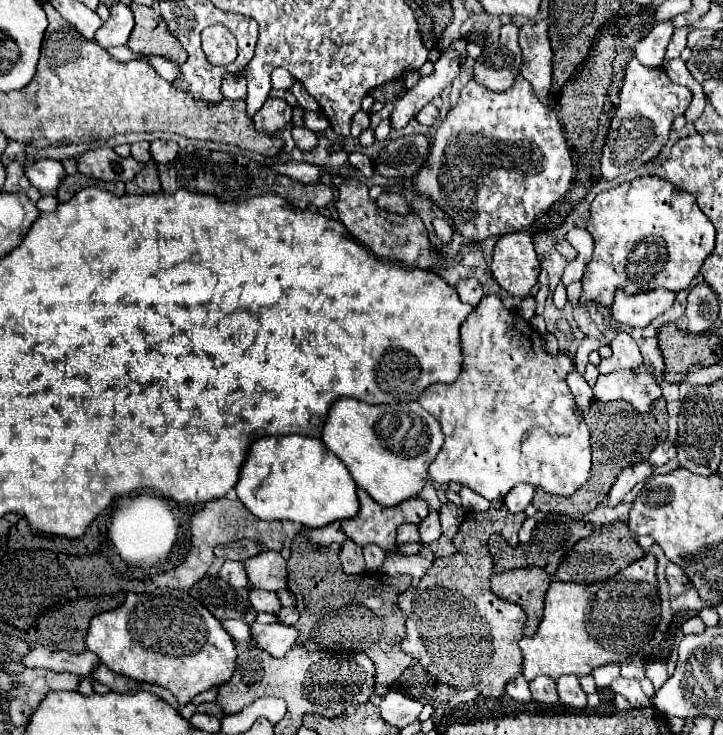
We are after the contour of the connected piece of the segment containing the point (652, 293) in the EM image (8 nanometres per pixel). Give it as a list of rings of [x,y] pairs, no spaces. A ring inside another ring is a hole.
[[[621,288],[615,292],[611,304],[611,316],[617,322],[629,324],[633,328],[643,328],[663,312],[667,312],[675,302],[675,292],[657,288],[639,294],[625,294]]]

